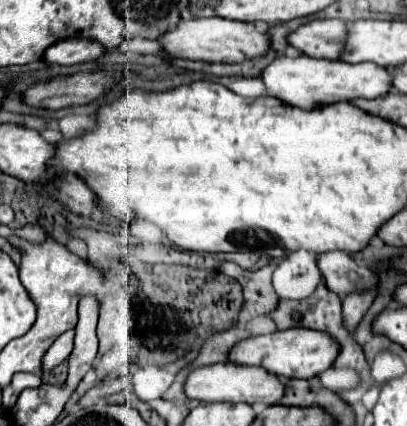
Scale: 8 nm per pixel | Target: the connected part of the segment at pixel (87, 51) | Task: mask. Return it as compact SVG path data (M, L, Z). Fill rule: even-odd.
M65 39L51 45L44 57L48 64L71 66L84 63L84 61L94 61L102 53L104 53L104 47L96 41Z

